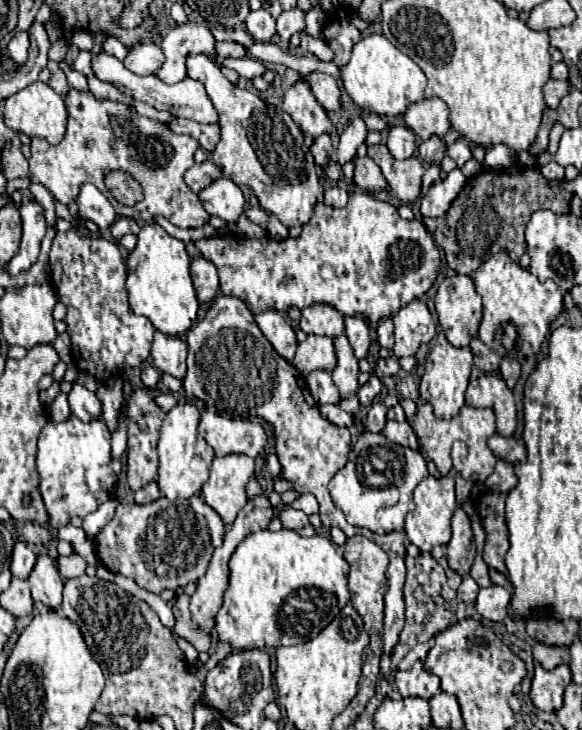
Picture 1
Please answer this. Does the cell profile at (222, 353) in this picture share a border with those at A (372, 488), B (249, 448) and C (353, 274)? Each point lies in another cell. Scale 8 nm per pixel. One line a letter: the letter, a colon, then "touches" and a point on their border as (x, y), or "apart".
A: touches (330, 494)
B: touches (244, 417)
C: touches (240, 299)

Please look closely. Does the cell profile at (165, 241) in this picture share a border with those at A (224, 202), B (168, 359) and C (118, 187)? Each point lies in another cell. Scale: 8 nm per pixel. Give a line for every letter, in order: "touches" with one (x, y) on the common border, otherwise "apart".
A: apart
B: touches (169, 334)
C: apart

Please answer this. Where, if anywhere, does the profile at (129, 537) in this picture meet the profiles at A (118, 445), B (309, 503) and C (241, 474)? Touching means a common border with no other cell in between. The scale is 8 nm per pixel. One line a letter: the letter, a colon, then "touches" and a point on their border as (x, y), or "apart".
A: apart
B: apart
C: touches (213, 510)

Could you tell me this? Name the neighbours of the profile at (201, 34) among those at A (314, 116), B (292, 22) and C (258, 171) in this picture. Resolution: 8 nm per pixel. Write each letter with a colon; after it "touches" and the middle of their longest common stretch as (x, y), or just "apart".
A: apart
B: apart
C: touches (192, 55)

